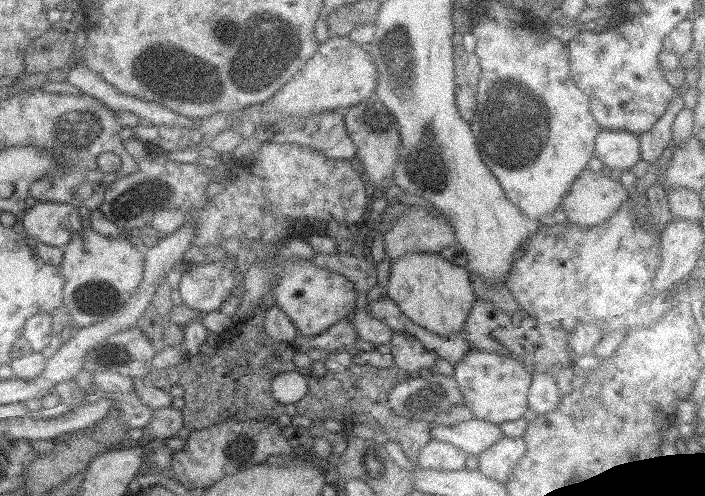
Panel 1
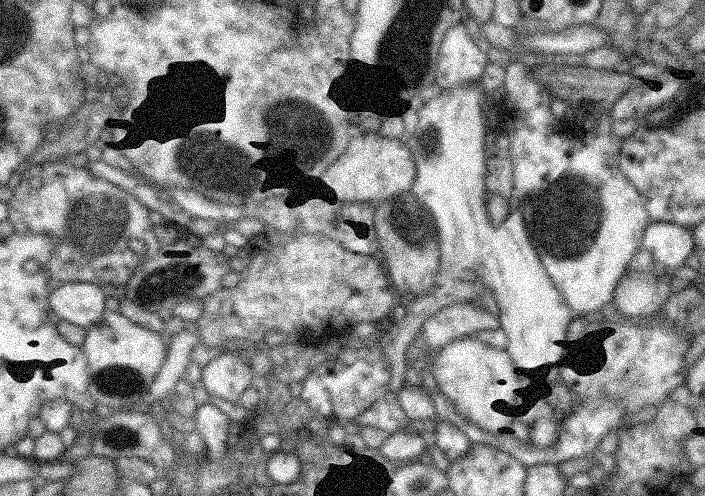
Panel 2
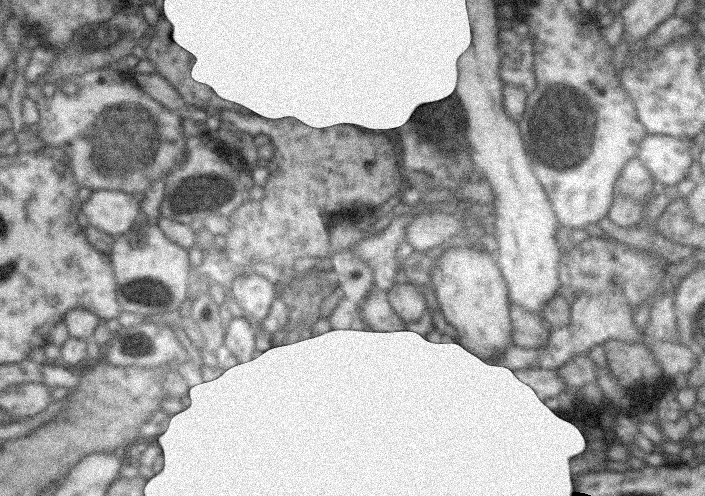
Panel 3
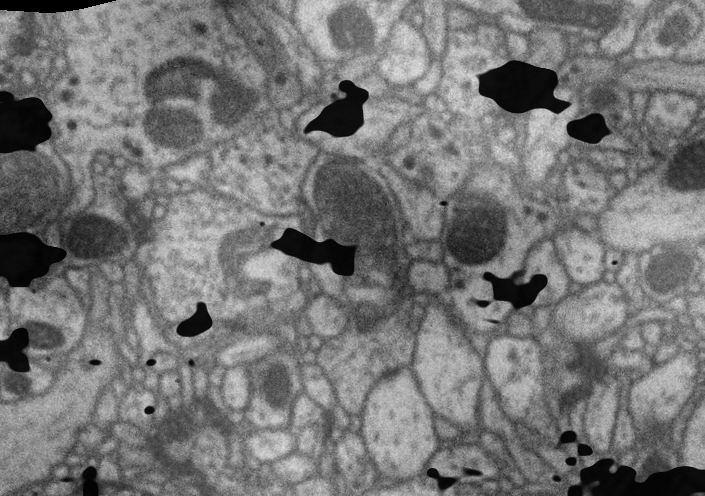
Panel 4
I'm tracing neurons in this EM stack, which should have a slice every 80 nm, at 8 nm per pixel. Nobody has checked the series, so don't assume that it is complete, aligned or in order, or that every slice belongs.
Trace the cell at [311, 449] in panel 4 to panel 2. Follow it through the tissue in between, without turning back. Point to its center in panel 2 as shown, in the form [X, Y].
[386, 414]

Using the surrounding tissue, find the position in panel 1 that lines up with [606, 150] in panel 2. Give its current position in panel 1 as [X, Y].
[553, 62]

